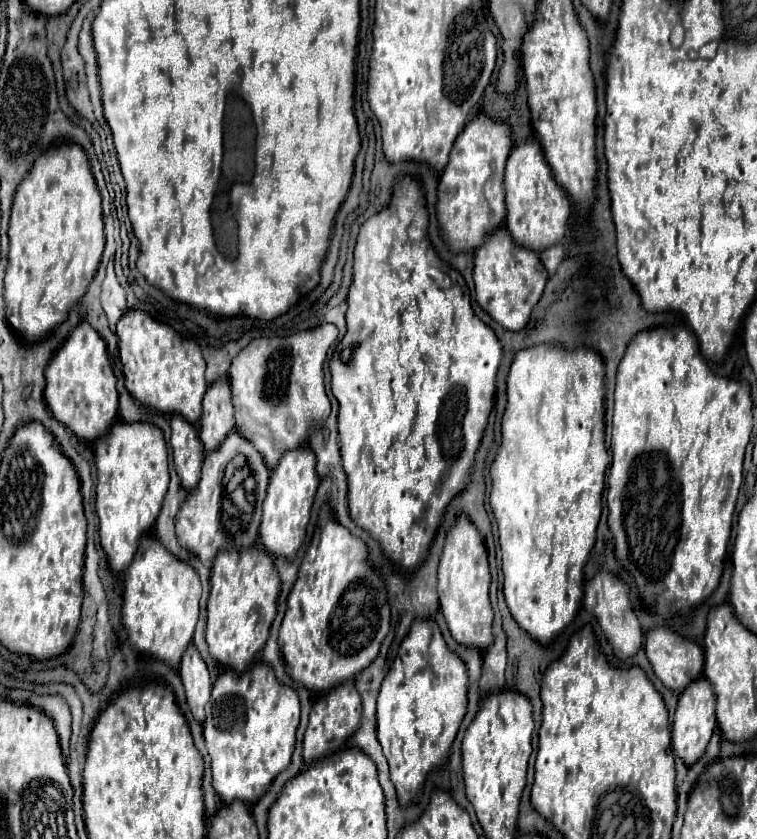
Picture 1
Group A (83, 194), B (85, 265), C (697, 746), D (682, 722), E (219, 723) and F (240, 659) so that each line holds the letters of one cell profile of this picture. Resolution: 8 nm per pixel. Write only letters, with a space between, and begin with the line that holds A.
A B
C D
E
F

